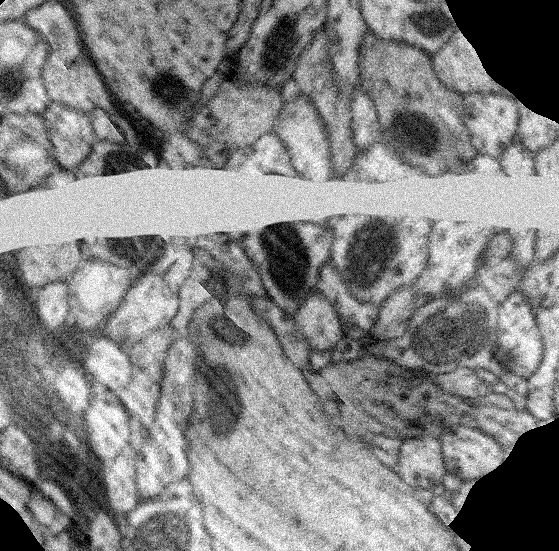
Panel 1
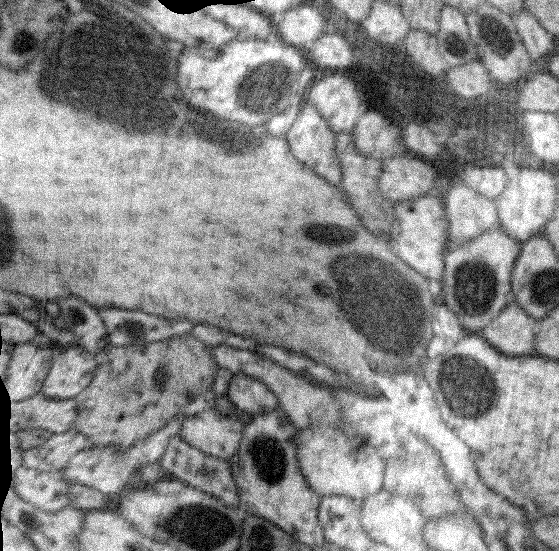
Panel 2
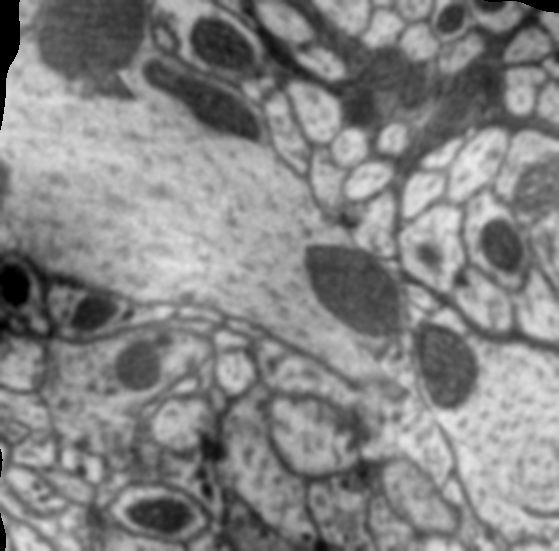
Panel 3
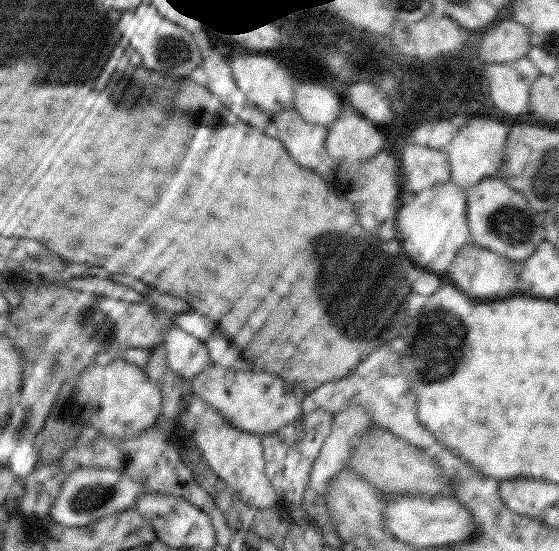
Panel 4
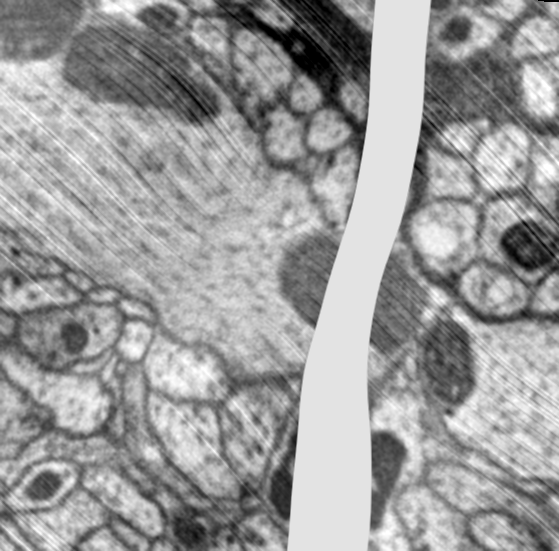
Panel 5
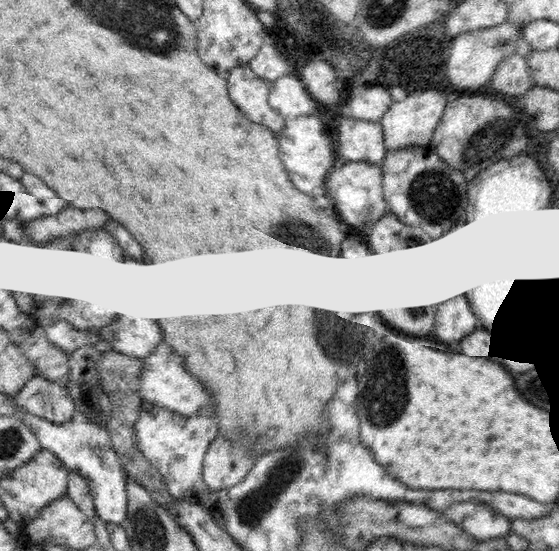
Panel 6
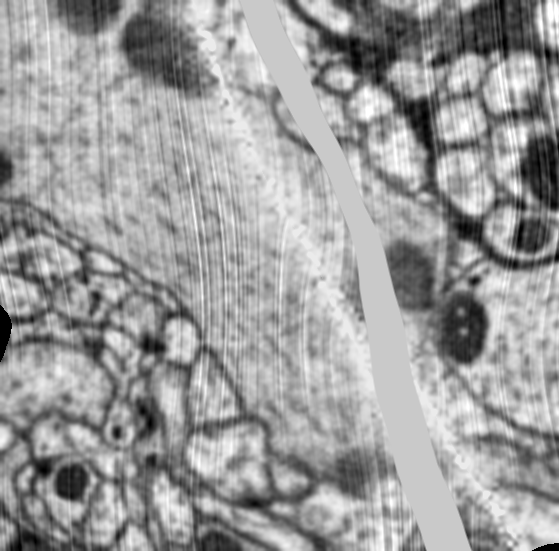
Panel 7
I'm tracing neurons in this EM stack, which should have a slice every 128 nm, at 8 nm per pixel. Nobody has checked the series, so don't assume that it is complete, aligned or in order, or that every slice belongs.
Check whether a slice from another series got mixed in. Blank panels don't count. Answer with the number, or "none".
none

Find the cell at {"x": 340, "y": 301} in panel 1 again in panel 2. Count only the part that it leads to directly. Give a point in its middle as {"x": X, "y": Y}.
{"x": 217, "y": 435}

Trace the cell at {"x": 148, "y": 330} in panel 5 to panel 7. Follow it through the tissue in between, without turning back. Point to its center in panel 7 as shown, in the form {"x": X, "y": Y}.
{"x": 181, "y": 342}

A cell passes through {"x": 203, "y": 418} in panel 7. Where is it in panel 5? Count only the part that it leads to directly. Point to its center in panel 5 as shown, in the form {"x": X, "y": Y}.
{"x": 185, "y": 371}

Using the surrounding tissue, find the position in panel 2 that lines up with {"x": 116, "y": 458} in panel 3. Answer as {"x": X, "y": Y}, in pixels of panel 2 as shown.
{"x": 122, "y": 464}

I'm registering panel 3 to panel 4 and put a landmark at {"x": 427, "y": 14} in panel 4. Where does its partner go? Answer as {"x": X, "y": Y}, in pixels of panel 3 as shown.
{"x": 465, "y": 30}

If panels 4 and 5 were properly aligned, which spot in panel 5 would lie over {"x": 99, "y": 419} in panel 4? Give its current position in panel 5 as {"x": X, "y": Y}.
{"x": 71, "y": 419}

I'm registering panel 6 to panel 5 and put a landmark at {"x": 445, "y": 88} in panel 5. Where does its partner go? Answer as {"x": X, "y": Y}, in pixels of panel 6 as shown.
{"x": 363, "y": 64}

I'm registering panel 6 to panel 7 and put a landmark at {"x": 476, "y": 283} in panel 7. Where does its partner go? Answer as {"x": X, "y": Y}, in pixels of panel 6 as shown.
{"x": 400, "y": 355}

